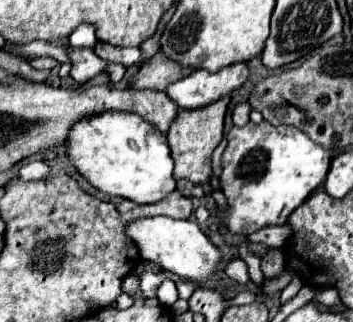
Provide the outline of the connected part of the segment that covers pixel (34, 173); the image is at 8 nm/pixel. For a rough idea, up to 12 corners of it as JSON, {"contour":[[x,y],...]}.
{"contour":[[43,160],[25,162],[19,170],[21,180],[49,178]]}

